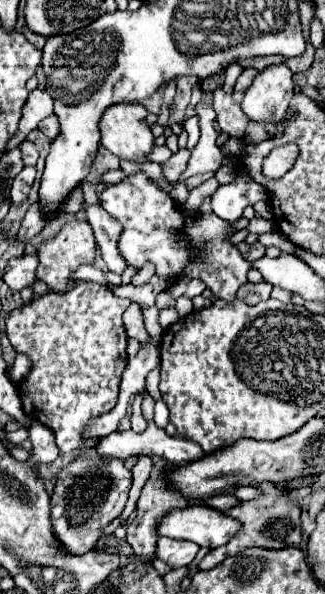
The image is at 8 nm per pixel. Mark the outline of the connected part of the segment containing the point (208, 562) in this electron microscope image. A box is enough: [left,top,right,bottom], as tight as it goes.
[197,482,301,570]

